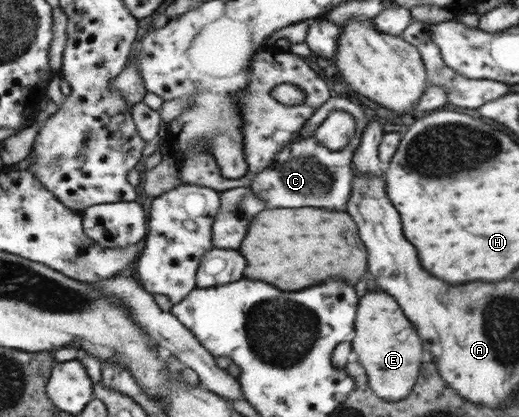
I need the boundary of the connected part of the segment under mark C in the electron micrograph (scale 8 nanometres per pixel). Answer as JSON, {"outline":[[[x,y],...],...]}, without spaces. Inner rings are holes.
{"outline":[[[331,96],[323,107],[319,108],[314,117],[304,127],[302,135],[290,146],[289,158],[284,162],[275,161],[252,183],[251,187],[259,191],[259,197],[267,201],[269,209],[275,207],[325,207],[329,211],[345,212],[345,202],[349,197],[349,179],[351,179],[351,155],[353,149],[361,141],[359,133],[366,129],[366,123],[360,105],[349,103],[347,98]],[[335,110],[348,113],[354,119],[354,134],[349,143],[340,150],[331,151],[323,147],[314,137],[314,131],[323,125],[324,119]]]}

